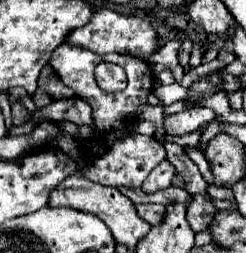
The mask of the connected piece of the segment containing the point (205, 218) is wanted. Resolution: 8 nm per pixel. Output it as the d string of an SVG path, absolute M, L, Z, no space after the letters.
M201 195L193 197L193 203L187 207L187 219L189 219L191 227L195 229L195 233L207 229L207 225L211 223L215 211L217 209L207 199L203 199Z

